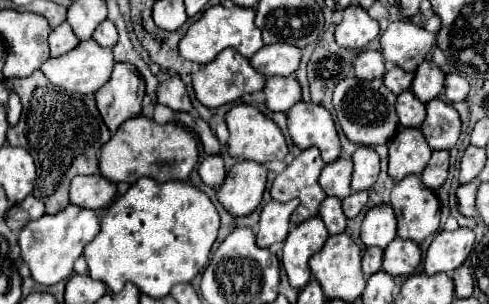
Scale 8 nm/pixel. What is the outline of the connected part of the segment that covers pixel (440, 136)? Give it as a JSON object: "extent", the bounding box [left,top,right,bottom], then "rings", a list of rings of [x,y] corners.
{"extent":[421,99,461,149],"rings":[[[431,99],[427,103],[427,119],[421,125],[421,131],[431,149],[451,149],[451,143],[457,143],[461,133],[461,119],[453,105]]]}

